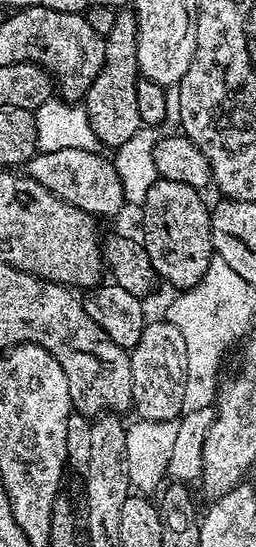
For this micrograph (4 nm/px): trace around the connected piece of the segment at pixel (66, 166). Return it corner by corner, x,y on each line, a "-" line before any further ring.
58,149
54,152
38,150
27,164
27,174
29,178
39,181
39,185
52,191
55,197
83,209
91,216
117,215
121,207
126,206
123,185
112,158
104,159
102,155
96,151
85,152
83,149

